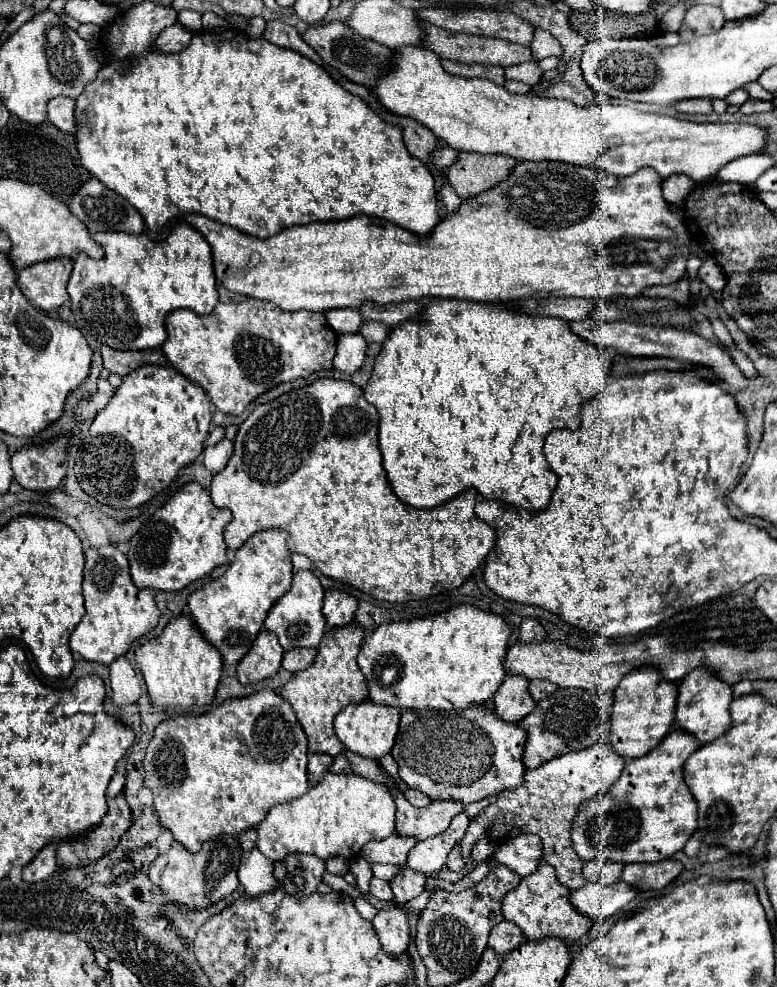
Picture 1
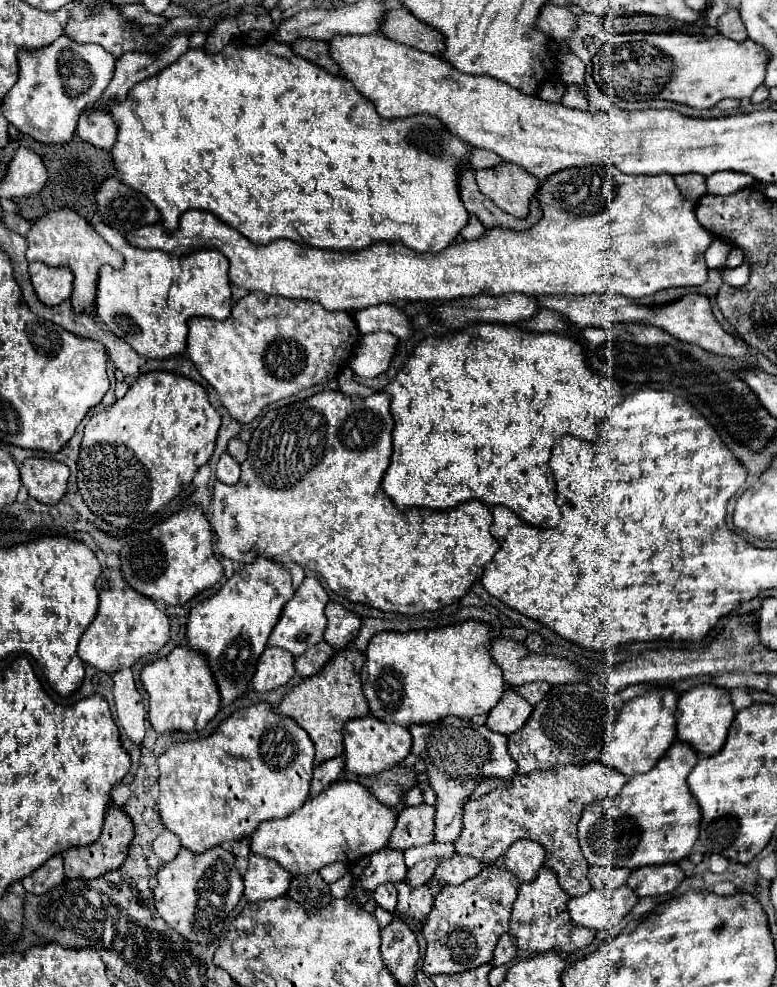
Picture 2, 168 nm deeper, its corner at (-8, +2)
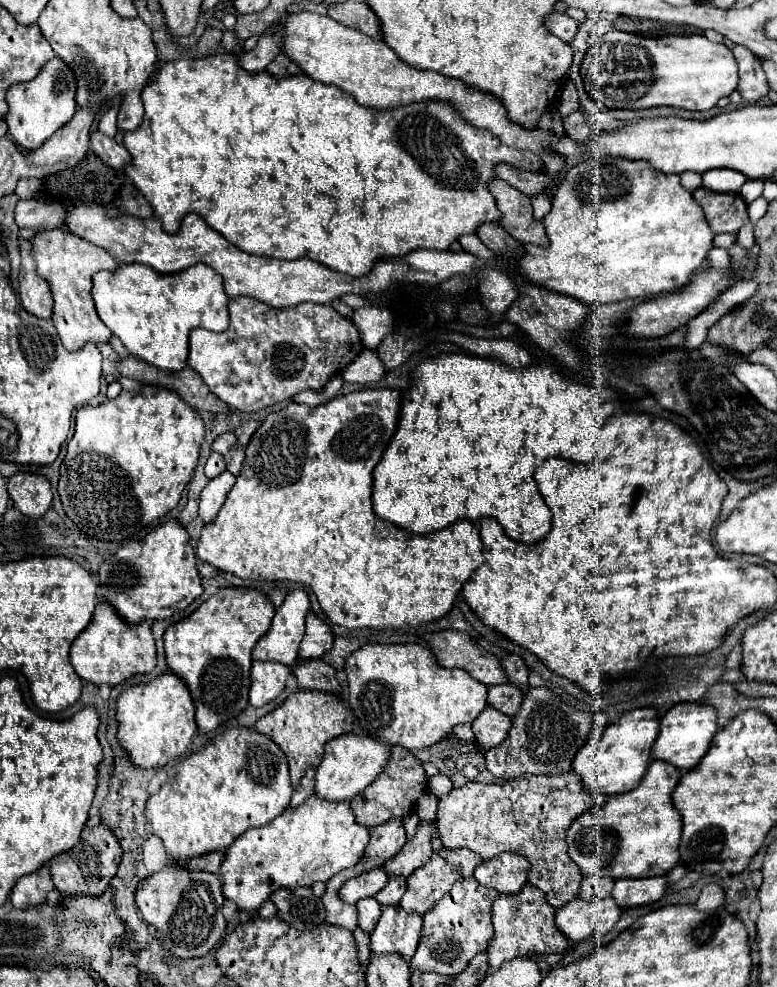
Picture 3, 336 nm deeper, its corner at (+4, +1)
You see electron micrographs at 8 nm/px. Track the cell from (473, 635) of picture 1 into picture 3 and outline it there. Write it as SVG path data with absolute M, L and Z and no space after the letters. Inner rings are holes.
M365 645L347 659L345 673L349 685L349 705L357 717L357 723L369 735L389 745L403 745L411 751L427 749L447 739L453 735L455 725L473 723L487 707L485 685L473 681L469 673L461 673L461 669L441 669L441 665L437 665L425 649L417 649L417 645Z

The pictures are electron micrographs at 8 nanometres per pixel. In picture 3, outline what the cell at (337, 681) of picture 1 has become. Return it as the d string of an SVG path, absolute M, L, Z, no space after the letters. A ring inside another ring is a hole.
M297 691L291 697L287 697L285 703L279 705L275 711L261 717L253 729L261 735L267 735L271 741L277 741L279 749L285 753L289 763L291 785L297 787L307 769L319 767L325 755L323 747L327 745L327 741L351 733L351 723L353 713L349 711L349 705L337 695L317 691Z

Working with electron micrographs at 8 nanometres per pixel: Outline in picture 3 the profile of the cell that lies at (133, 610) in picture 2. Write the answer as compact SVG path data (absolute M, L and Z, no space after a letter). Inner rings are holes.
M105 601L97 603L97 609L93 613L93 619L85 631L79 633L79 637L71 645L69 661L75 669L75 673L93 683L93 685L119 685L133 675L145 675L153 671L157 659L155 659L155 641L151 635L149 623L141 625L127 625L117 613L113 613L113 607Z

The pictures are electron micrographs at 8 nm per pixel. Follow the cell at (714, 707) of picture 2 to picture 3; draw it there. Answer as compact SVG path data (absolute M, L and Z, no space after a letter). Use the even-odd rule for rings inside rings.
M679 703L661 717L661 731L653 745L653 759L667 761L677 769L681 769L681 773L689 771L703 759L715 733L717 733L717 711L711 705Z

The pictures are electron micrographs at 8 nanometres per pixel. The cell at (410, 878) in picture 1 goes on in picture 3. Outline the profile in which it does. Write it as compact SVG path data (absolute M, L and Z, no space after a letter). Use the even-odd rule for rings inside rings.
M399 905L383 907L379 923L369 937L371 955L399 953L405 961L409 961L417 949L421 925L423 917L405 913Z

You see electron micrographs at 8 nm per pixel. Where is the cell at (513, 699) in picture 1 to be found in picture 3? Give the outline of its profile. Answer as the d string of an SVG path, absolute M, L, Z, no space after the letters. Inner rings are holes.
M483 709L481 715L473 721L473 733L475 743L481 749L481 753L489 751L495 745L501 745L509 733L509 717L503 717L503 713L497 713L497 709Z

